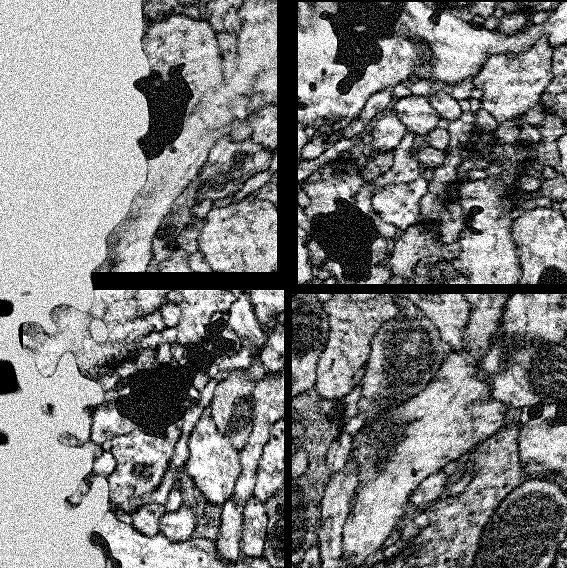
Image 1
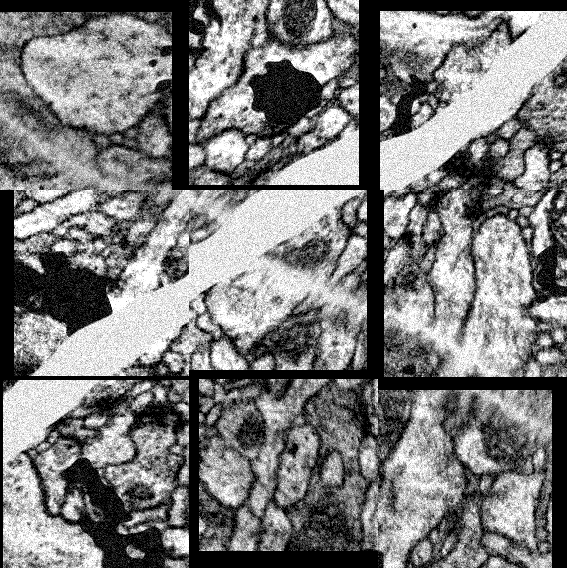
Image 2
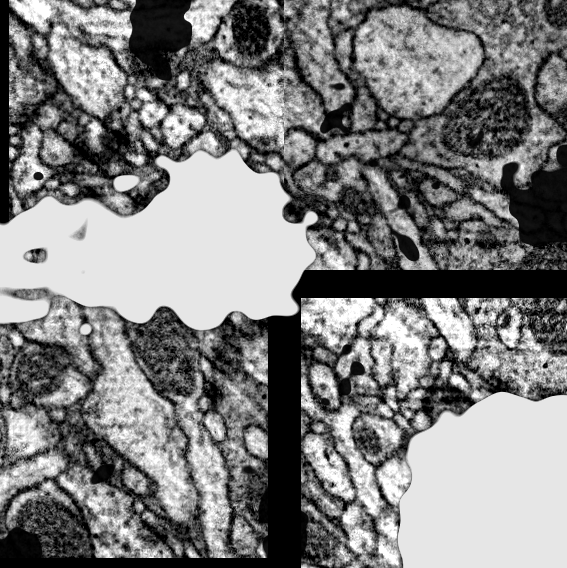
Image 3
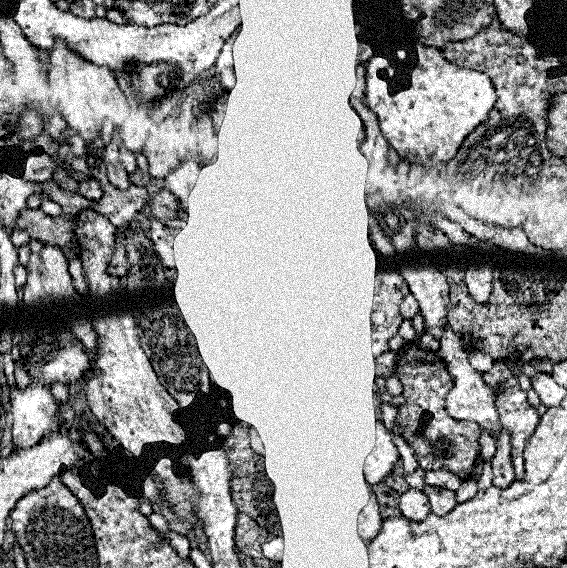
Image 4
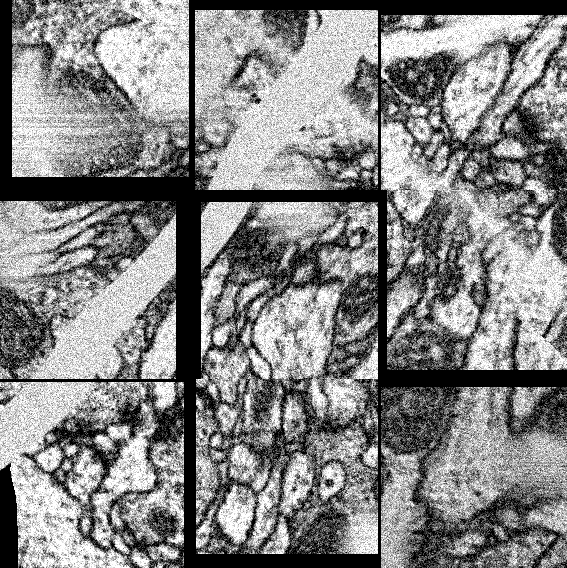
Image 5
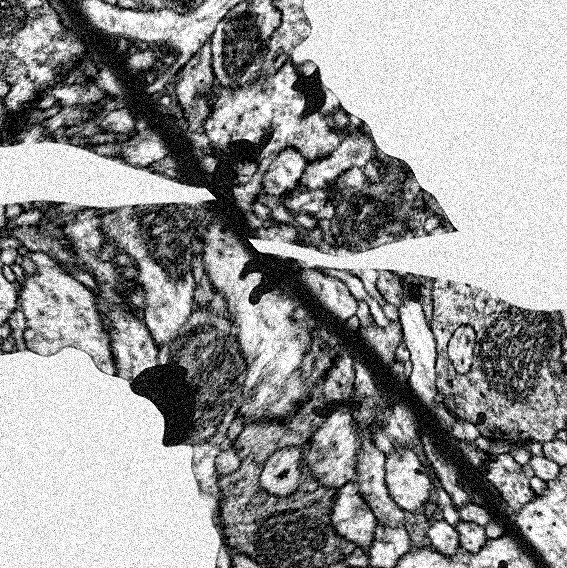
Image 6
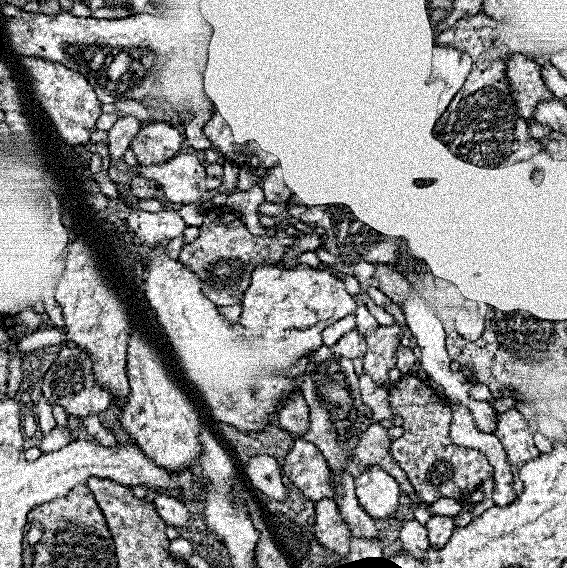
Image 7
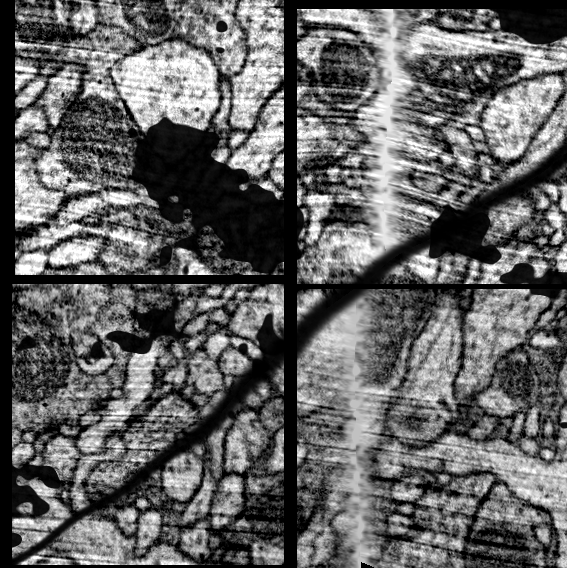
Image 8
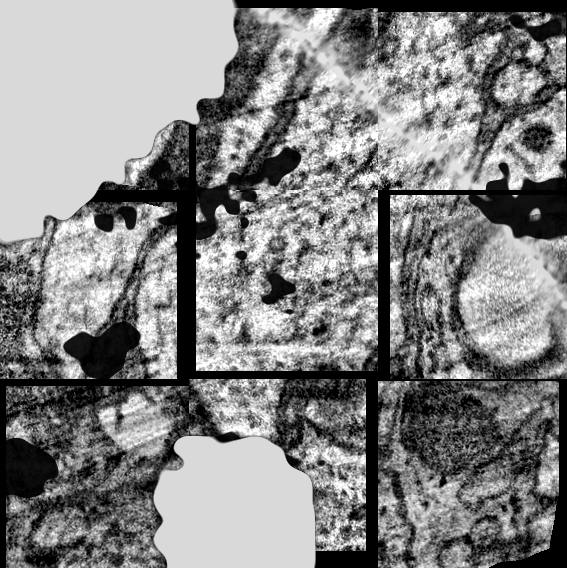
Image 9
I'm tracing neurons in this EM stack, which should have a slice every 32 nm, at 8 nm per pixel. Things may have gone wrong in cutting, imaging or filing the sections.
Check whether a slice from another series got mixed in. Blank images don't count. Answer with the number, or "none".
9

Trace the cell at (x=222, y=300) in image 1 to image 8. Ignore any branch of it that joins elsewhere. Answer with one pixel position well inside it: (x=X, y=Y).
(x=204, y=377)

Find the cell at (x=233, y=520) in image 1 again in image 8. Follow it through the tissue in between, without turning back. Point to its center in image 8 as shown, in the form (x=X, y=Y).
(x=195, y=542)

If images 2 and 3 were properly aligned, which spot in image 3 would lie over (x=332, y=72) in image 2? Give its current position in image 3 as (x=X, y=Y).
(x=213, y=90)

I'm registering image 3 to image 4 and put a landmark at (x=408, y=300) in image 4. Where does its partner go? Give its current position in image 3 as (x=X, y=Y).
(x=437, y=343)

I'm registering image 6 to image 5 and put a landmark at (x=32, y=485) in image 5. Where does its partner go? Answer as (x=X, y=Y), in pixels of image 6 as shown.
(x=566, y=492)

